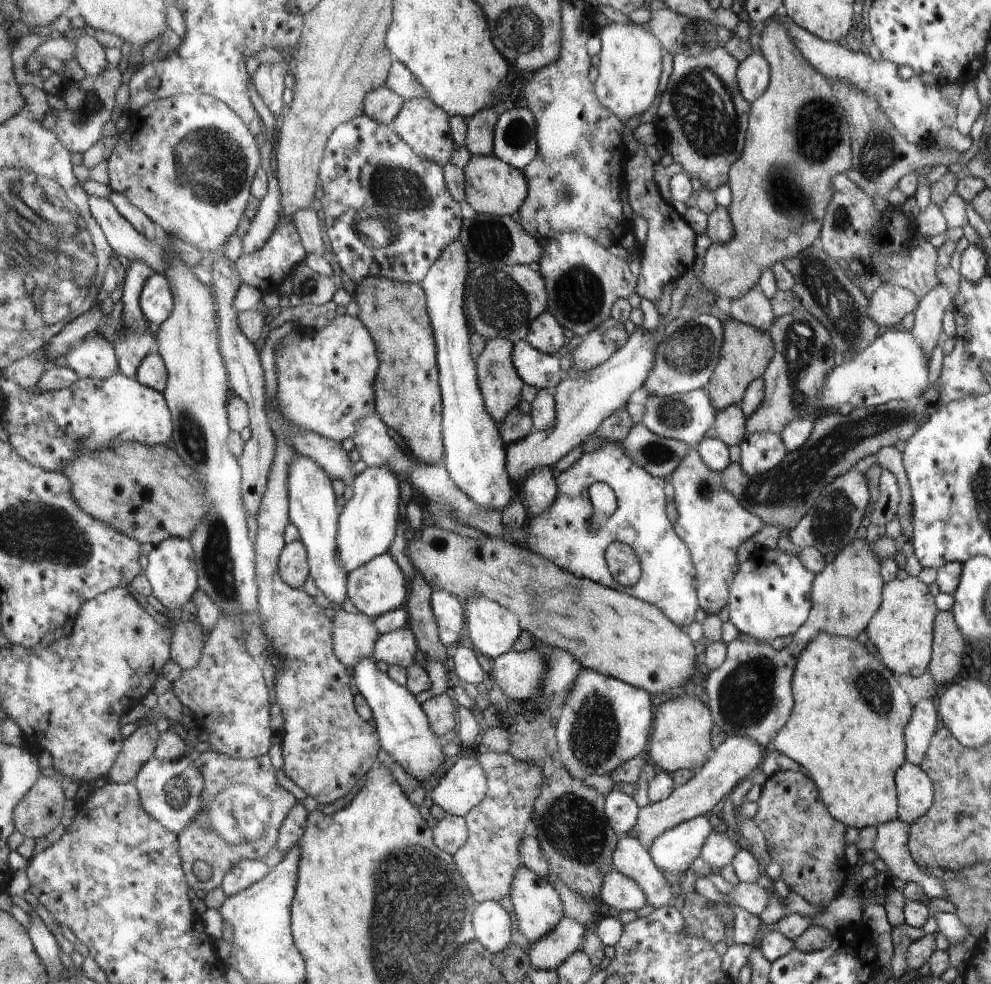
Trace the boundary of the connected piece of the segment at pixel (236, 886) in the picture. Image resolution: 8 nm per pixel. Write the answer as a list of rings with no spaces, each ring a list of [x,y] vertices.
[[[265,859],[240,862],[225,876],[223,890],[228,897],[236,896],[261,881],[270,871]]]

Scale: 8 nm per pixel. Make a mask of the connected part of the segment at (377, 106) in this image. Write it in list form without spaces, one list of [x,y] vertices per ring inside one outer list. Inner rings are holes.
[[[385,84],[379,89],[372,90],[364,101],[363,114],[376,119],[376,122],[383,123],[386,126],[394,124],[400,109],[403,108],[403,98],[399,94],[390,90]]]

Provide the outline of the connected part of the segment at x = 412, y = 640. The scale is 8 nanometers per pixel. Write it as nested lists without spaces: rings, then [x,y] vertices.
[[[409,626],[394,632],[384,633],[375,645],[375,658],[378,662],[386,662],[390,666],[408,668],[415,662],[418,640]]]

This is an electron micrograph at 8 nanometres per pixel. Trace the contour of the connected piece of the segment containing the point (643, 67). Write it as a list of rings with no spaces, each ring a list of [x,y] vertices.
[[[612,22],[601,30],[601,50],[598,56],[599,75],[596,94],[612,114],[625,121],[640,116],[654,100],[660,78],[662,48],[660,40],[648,30],[648,26],[628,22]]]

